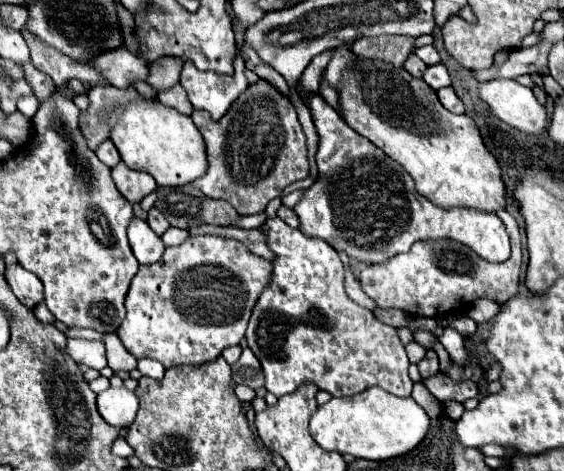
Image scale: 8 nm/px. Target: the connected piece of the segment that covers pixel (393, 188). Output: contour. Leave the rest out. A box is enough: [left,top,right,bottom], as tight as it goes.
[295,94,509,264]

